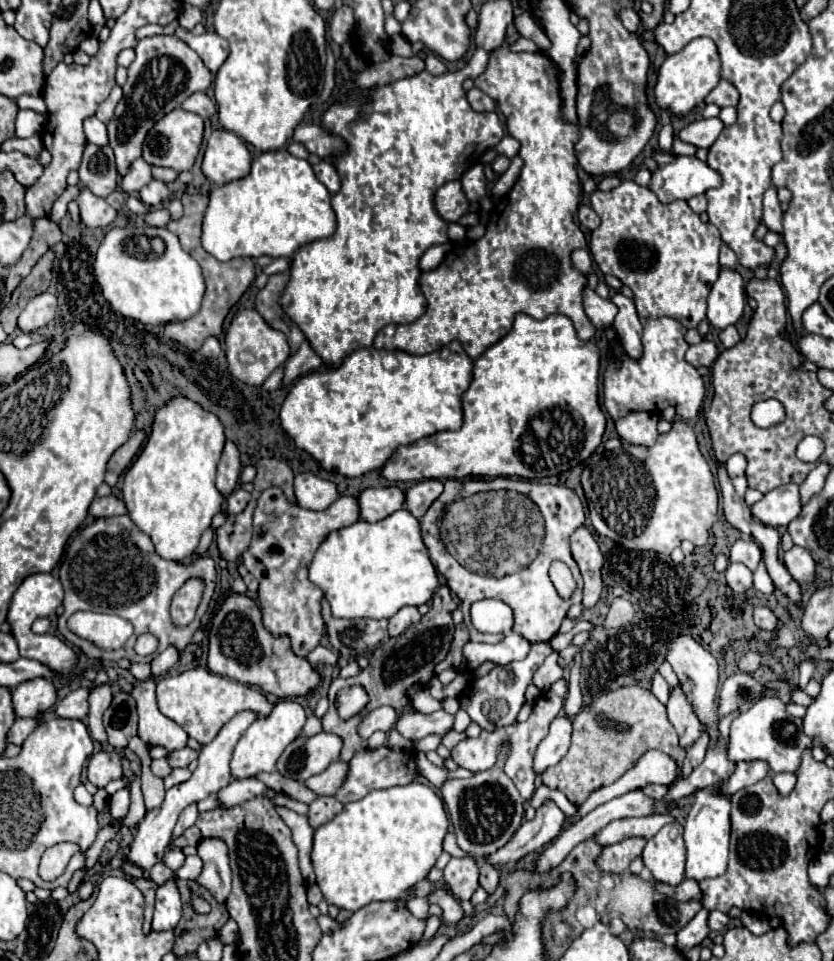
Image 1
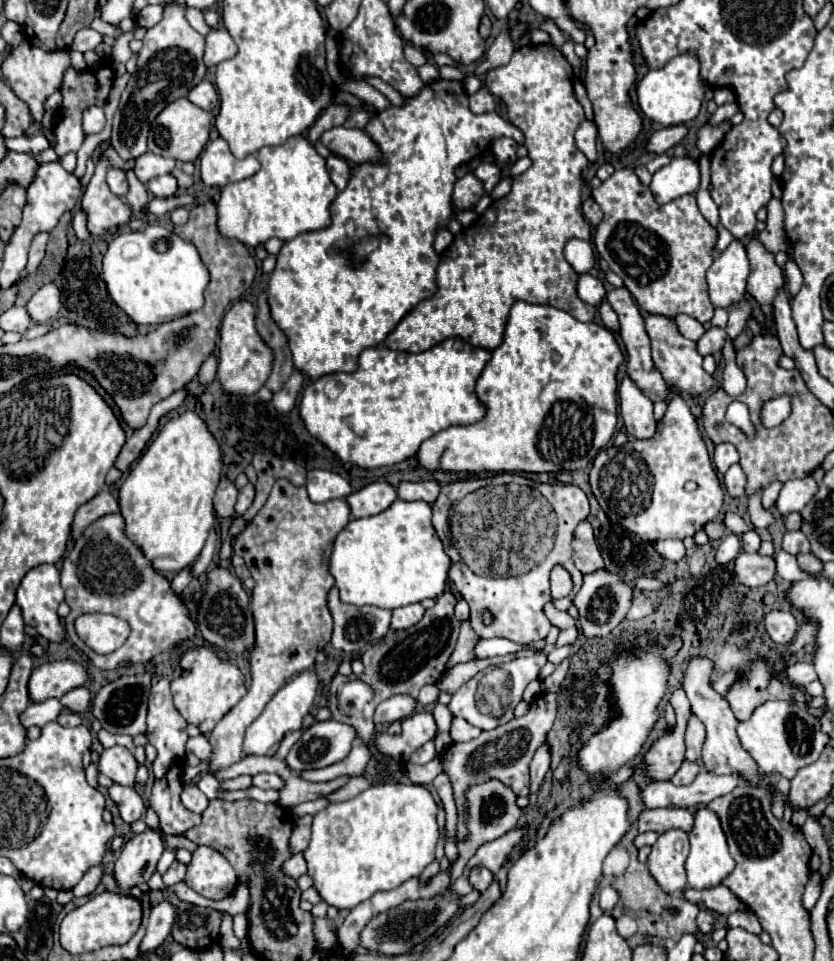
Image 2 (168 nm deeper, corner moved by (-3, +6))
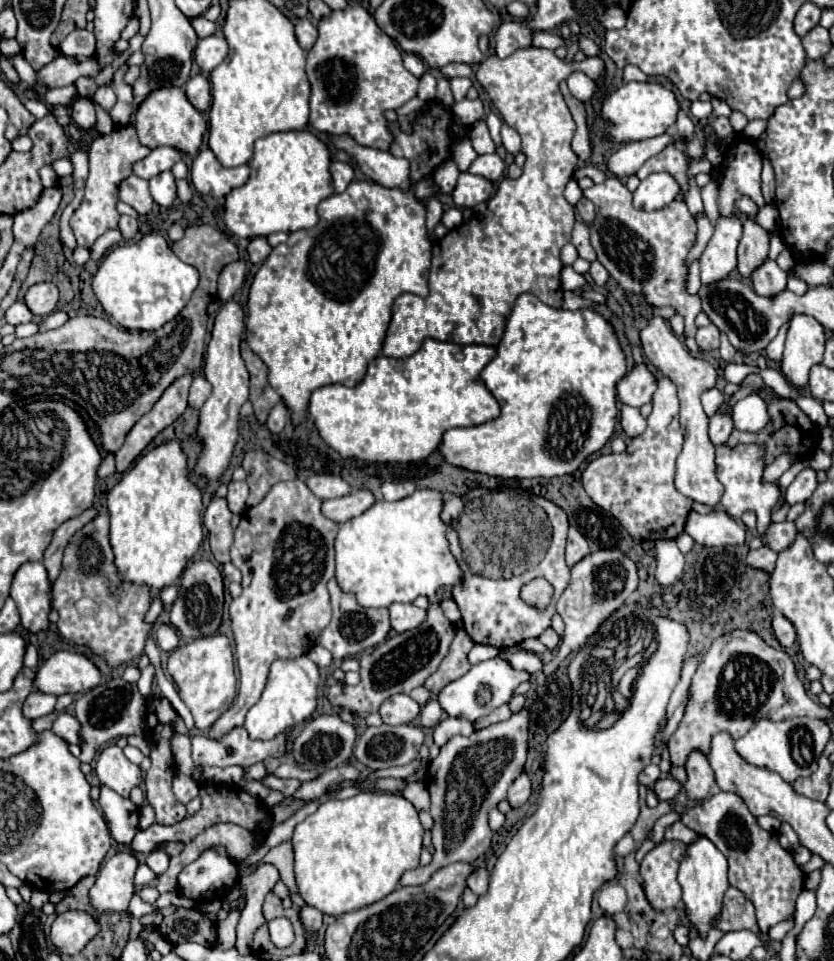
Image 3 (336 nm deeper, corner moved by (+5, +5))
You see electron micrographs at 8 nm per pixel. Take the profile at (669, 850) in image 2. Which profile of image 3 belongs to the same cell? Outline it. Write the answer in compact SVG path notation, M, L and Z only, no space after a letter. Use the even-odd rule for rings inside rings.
M663 840L641 862L641 878L647 900L657 910L669 910L681 900L677 868L685 854L685 844L679 840Z

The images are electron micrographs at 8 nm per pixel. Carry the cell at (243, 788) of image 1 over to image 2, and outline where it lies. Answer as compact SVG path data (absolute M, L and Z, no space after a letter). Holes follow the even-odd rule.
M259 773L253 777L253 785L255 787L261 787L261 789L275 789L275 791L281 791L285 781L283 777L279 777L277 773Z

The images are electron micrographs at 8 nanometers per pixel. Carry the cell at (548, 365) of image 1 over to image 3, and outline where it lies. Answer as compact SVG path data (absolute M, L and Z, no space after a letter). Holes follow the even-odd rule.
M521 294L507 318L497 356L481 370L481 380L501 406L499 418L471 428L447 430L437 452L457 468L499 478L553 478L573 474L587 456L601 450L611 438L617 422L615 386L625 376L625 370L625 354L615 330L595 310L557 310L533 294Z

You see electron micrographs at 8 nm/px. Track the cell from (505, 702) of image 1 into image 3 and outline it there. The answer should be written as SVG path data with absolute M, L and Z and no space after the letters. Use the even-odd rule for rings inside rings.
M491 658L485 662L475 664L467 674L463 674L461 678L453 680L451 684L447 684L441 692L439 692L439 704L445 710L447 716L455 716L455 718L465 718L471 724L483 716L489 716L495 708L507 704L513 698L515 688L529 680L531 674L525 670L517 670L513 668L507 660L503 658Z

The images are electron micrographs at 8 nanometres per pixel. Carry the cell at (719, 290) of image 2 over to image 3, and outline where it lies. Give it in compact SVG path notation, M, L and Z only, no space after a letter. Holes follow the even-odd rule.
M719 218L715 234L701 254L701 284L709 286L727 278L737 268L737 246L741 240L741 218Z

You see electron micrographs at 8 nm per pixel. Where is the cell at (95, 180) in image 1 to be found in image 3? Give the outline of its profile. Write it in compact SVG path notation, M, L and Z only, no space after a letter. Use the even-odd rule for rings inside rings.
M131 174L129 178L125 178L121 182L121 186L119 186L119 200L123 200L129 206L133 206L139 214L147 214L153 208L153 198L149 194L147 180L137 178L135 174Z

